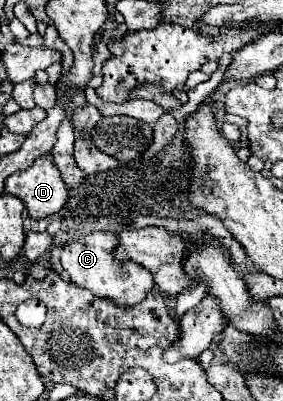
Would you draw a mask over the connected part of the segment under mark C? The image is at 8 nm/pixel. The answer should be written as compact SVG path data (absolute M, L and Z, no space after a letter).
M100 231L90 233L86 237L76 239L70 245L66 245L62 249L60 261L62 261L62 267L66 269L66 273L70 275L70 281L74 285L88 289L96 297L112 299L114 305L120 305L126 309L126 307L132 307L132 305L144 301L146 293L150 293L154 289L154 279L144 267L140 267L132 261L118 263L112 257L112 251L116 245L118 245L118 237L112 233L100 233Z

